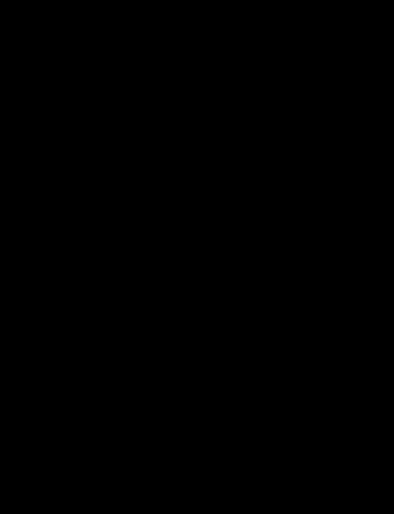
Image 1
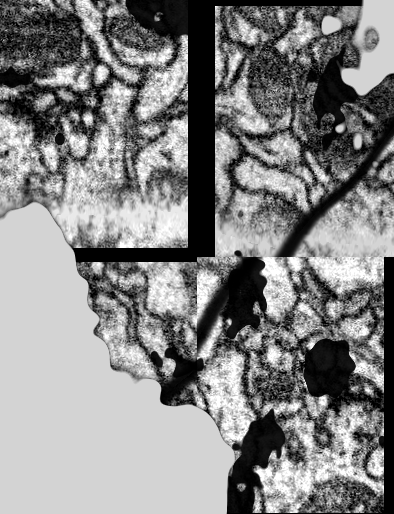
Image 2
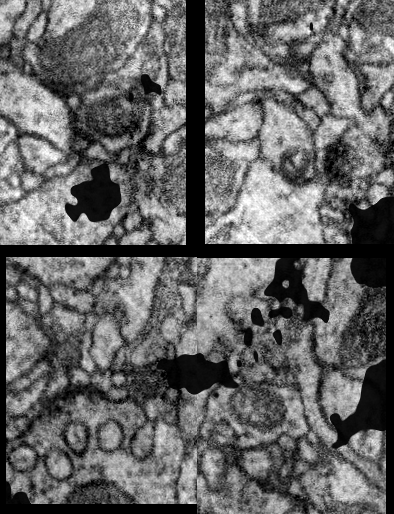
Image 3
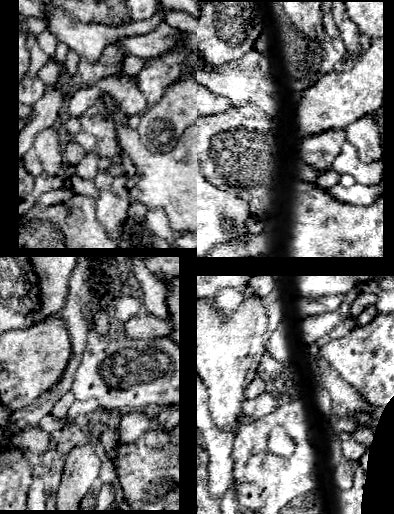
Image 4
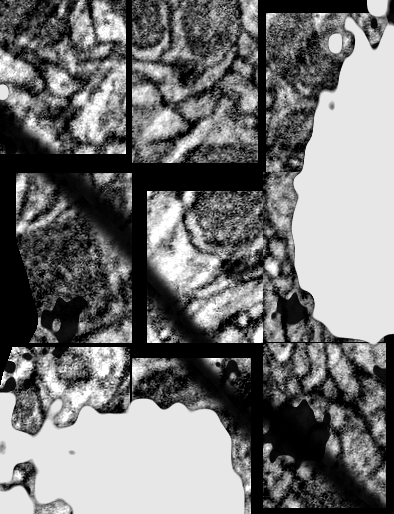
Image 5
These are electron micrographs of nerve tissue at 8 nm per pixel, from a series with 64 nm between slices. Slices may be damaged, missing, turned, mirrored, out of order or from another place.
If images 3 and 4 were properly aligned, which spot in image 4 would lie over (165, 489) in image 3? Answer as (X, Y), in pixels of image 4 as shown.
(249, 488)

